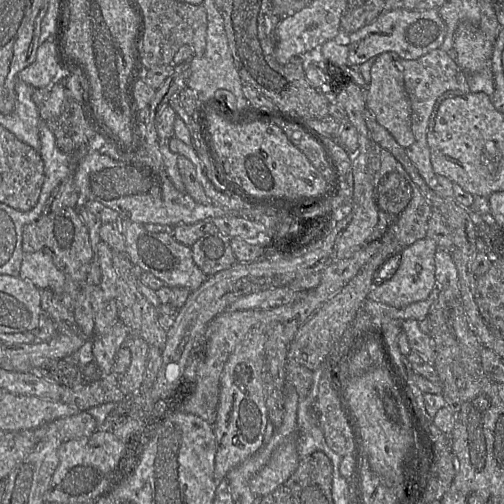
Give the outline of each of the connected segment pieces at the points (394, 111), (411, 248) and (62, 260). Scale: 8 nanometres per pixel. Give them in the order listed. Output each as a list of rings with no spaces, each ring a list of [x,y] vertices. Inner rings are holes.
[[[384,52],[375,57],[371,68],[371,80],[365,92],[366,107],[374,114],[377,122],[382,125],[404,148],[414,143],[411,130],[411,103],[404,87],[403,73],[398,69],[401,59],[392,52]]]
[[[425,237],[405,247],[395,261],[375,272],[373,287],[368,298],[401,308],[414,302],[428,298],[431,291],[437,286],[435,278],[435,253],[437,244],[434,240]]]
[[[75,207],[63,208],[46,216],[41,215],[35,222],[26,225],[22,231],[22,250],[25,254],[45,251],[51,255],[54,264],[67,279],[64,291],[57,296],[73,310],[78,290],[85,283],[93,258],[89,230],[78,210]]]

